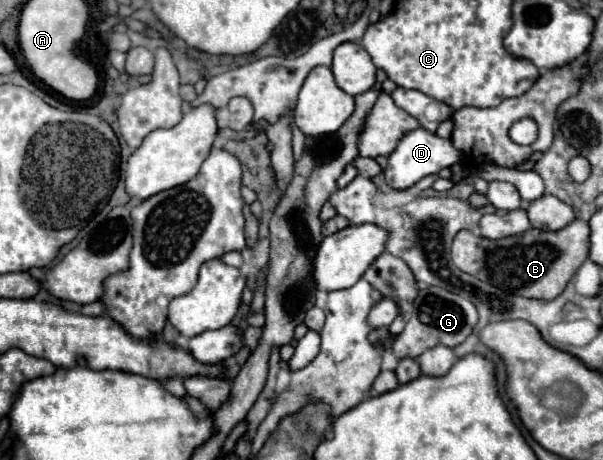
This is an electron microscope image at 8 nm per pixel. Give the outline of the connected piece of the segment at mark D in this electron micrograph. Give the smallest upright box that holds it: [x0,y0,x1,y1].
[384,127,462,189]

